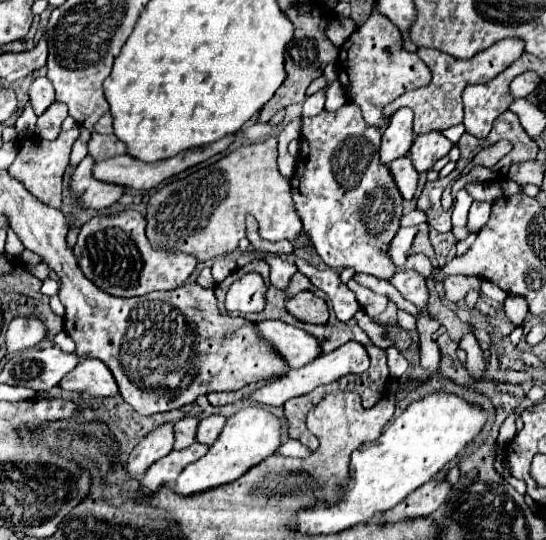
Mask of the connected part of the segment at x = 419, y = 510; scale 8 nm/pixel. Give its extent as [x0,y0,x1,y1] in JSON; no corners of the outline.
[382,480,450,522]

